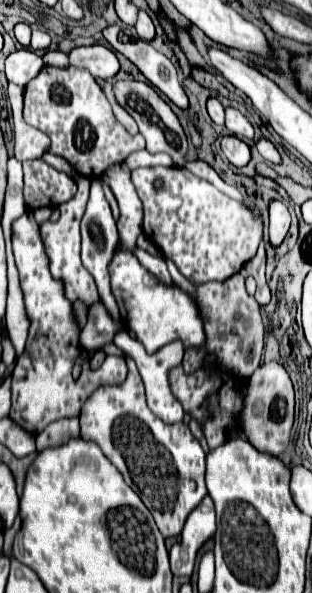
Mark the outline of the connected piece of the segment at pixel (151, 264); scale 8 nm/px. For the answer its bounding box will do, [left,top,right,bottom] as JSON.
[134,249,172,283]

